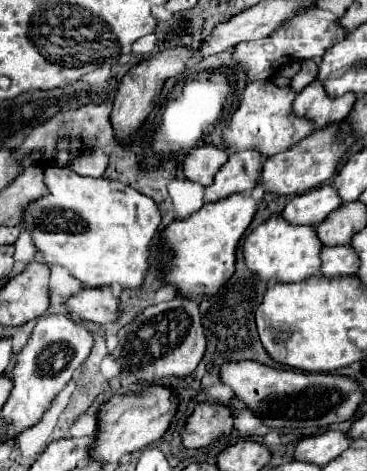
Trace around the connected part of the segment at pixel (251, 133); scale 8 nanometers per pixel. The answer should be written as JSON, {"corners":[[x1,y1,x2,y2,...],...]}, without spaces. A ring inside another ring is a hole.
{"corners":[[251,81,241,97,239,109,231,117,229,125,223,129,223,141,235,151,257,149,265,157,287,151,307,135,315,131,315,123,293,113,295,91,291,87,279,87,273,81]]}

